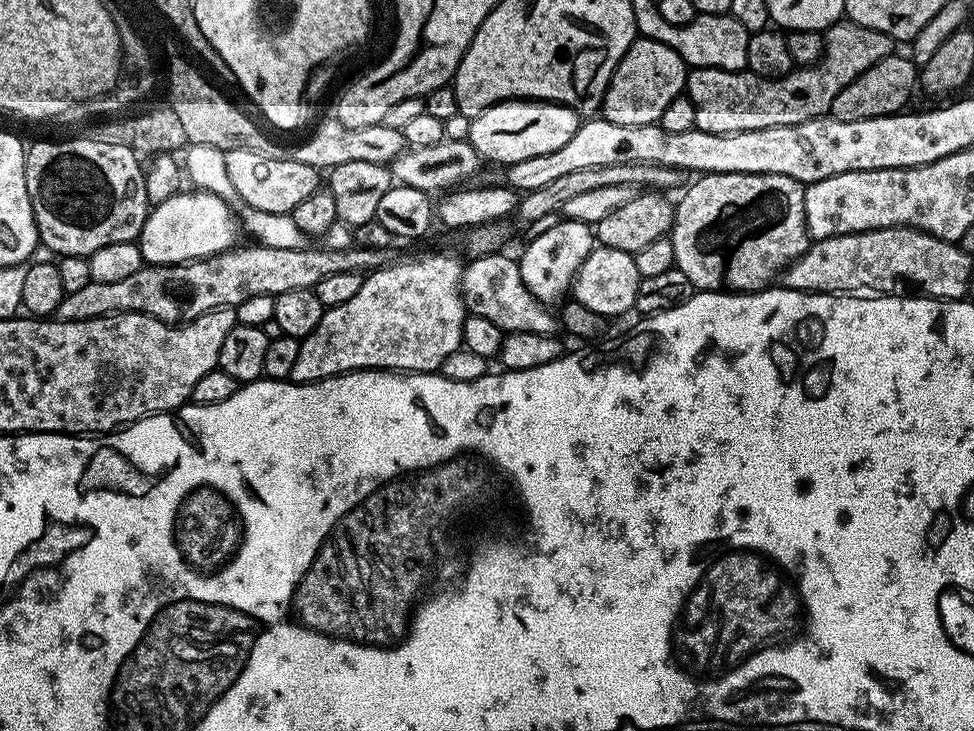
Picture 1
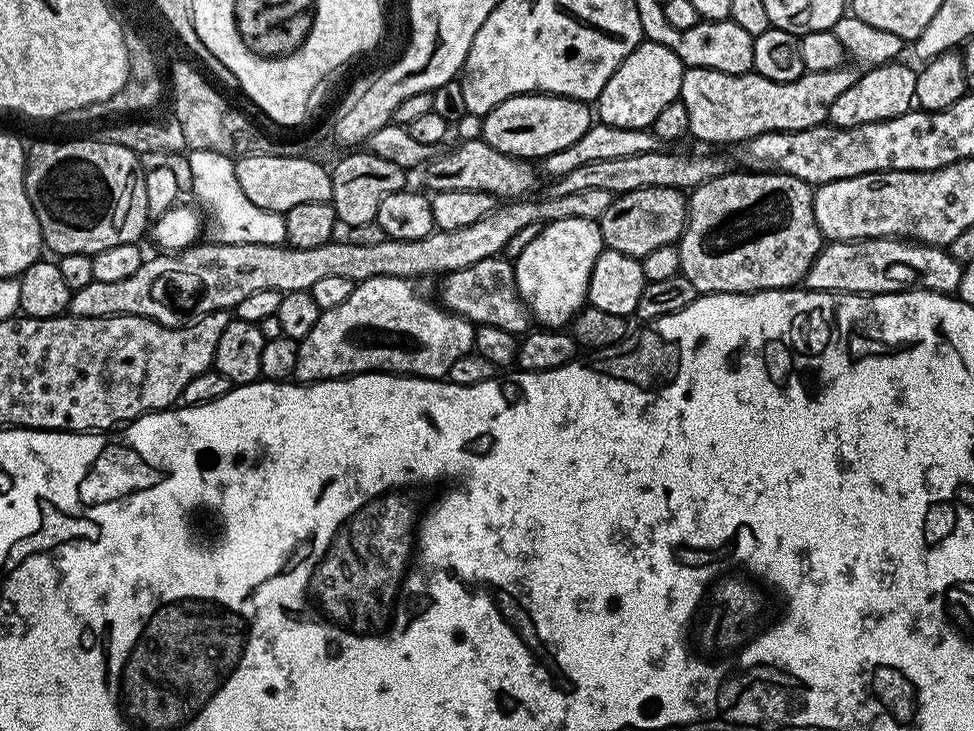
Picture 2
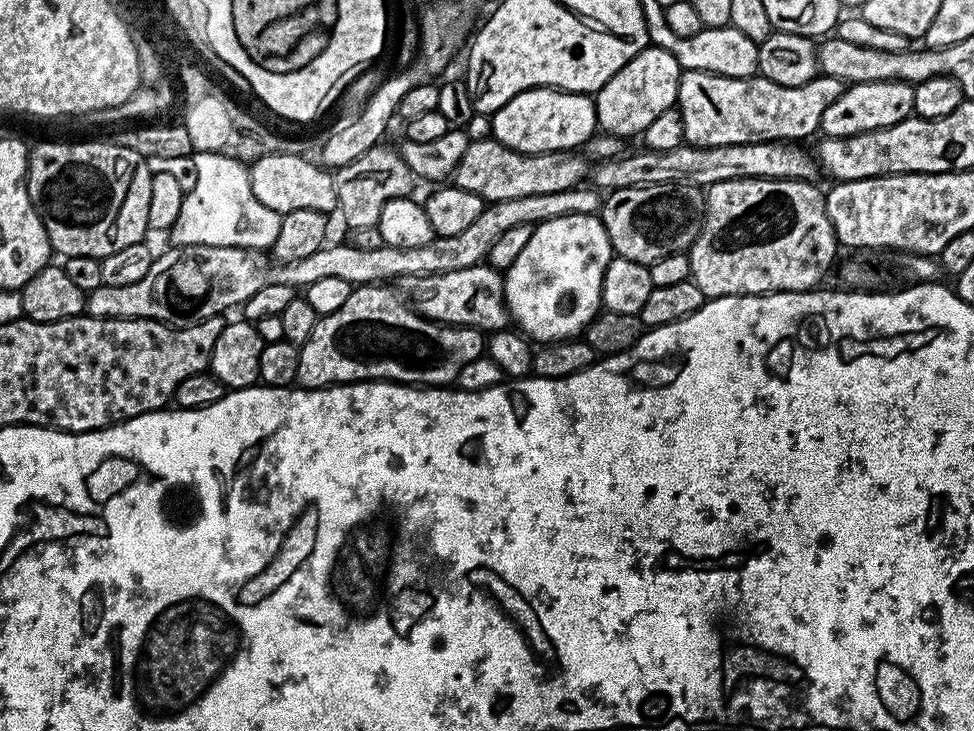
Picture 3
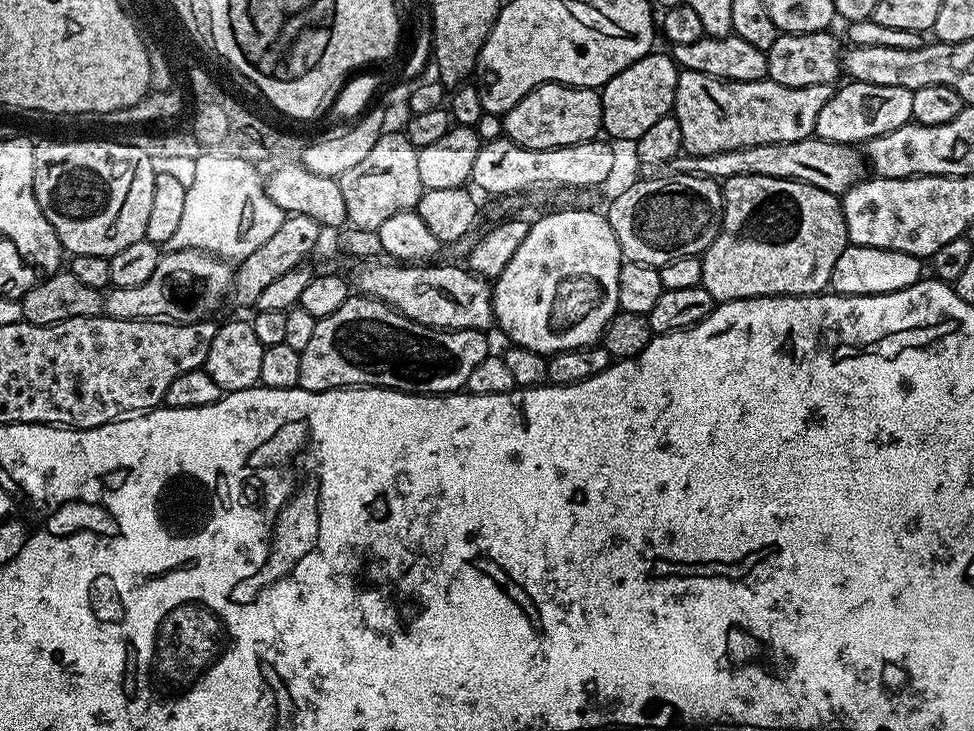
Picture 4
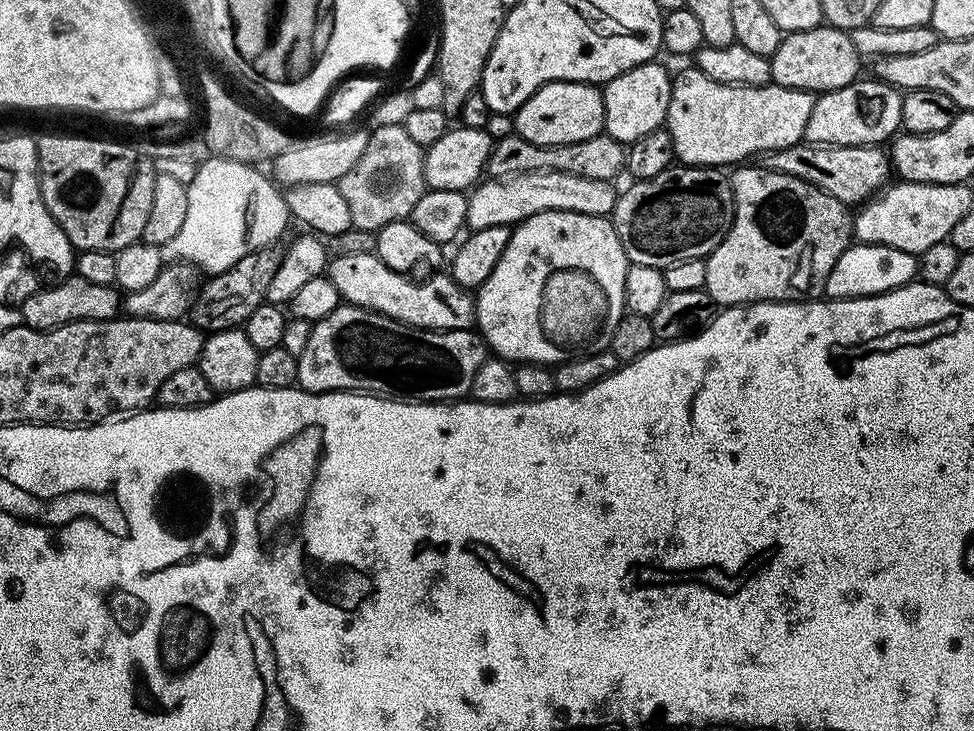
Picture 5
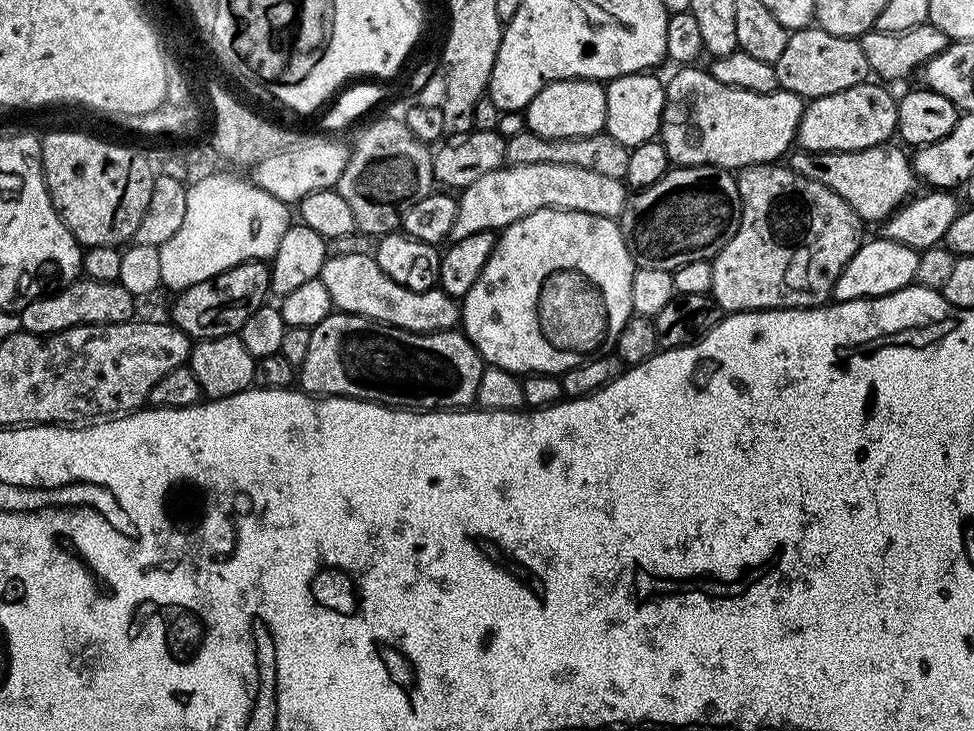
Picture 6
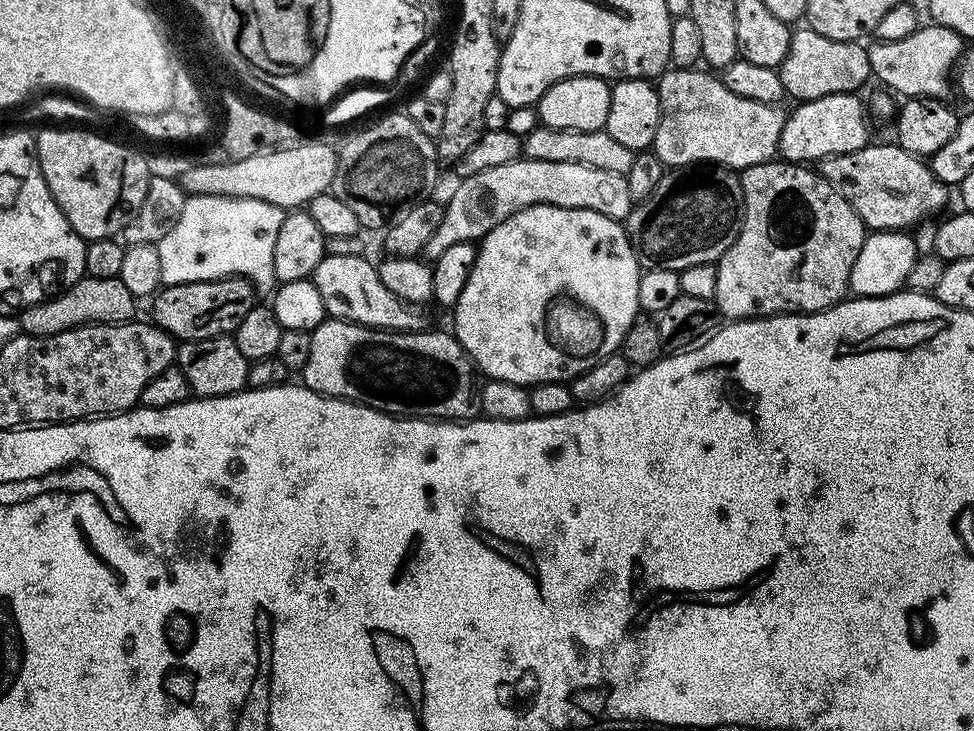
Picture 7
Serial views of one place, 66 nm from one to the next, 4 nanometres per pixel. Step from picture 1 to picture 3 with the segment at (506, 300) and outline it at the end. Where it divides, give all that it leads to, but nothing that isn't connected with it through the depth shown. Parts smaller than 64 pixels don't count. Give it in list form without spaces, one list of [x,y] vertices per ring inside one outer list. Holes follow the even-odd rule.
[[[487,262],[446,274],[401,276],[399,284],[399,295],[415,312],[435,324],[447,324],[457,328],[479,328],[485,334],[502,332],[509,327],[510,317],[504,301],[504,277]]]

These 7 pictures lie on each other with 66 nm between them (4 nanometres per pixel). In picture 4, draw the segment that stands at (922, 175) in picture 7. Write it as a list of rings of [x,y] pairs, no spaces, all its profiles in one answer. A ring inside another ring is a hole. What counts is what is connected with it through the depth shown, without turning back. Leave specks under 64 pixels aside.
[[[815,134],[807,136],[798,142],[770,142],[762,146],[746,146],[738,150],[722,150],[718,154],[694,156],[681,154],[666,166],[669,173],[678,176],[701,176],[711,180],[725,181],[735,176],[765,176],[766,178],[786,178],[787,180],[801,180],[810,186],[818,186],[818,190],[826,190],[830,194],[843,197],[854,185],[859,184],[866,172],[866,164],[861,153],[850,144],[831,144],[819,140]]]

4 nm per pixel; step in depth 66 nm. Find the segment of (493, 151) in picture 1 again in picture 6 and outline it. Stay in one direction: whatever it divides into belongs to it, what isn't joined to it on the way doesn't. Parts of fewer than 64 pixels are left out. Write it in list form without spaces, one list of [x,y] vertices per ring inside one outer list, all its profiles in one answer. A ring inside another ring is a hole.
[[[556,80],[548,84],[523,111],[527,131],[551,140],[571,136],[593,136],[603,132],[606,122],[604,90],[605,85],[595,80]]]

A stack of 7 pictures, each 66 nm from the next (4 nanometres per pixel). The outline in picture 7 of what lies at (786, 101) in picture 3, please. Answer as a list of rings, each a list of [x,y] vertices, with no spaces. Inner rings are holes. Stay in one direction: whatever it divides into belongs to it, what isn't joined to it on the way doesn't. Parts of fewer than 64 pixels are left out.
[[[673,67],[659,77],[660,121],[658,134],[652,143],[658,159],[669,169],[686,168],[693,164],[724,164],[737,170],[765,164],[773,159],[780,150],[785,109],[766,102],[750,102],[750,98],[738,98],[738,94],[726,90],[719,75],[708,70],[700,71]]]

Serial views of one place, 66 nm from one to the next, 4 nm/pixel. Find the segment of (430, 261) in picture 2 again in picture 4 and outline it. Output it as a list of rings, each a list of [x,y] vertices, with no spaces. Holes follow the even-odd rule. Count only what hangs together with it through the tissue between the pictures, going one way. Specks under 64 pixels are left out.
[[[187,248],[177,252],[165,251],[160,257],[158,266],[154,266],[154,274],[142,282],[142,286],[126,286],[125,288],[109,287],[102,296],[103,315],[115,320],[166,320],[170,324],[196,324],[199,320],[209,319],[212,311],[220,304],[224,295],[229,295],[234,284],[234,268],[229,261],[219,256],[211,256],[197,248]]]

